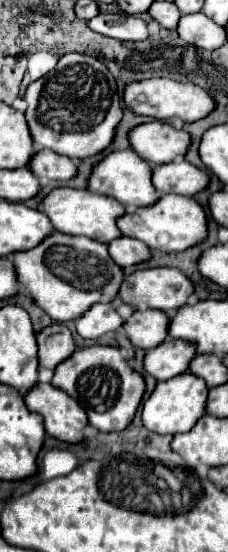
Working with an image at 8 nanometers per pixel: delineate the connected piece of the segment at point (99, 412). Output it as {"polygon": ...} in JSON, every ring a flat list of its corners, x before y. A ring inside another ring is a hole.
{"polygon":[[85,347,65,359,51,381,57,389,73,397,87,413,89,425,99,431,123,431,135,417,145,395,145,379,119,353,117,347],[107,371,107,373,105,373]]}

